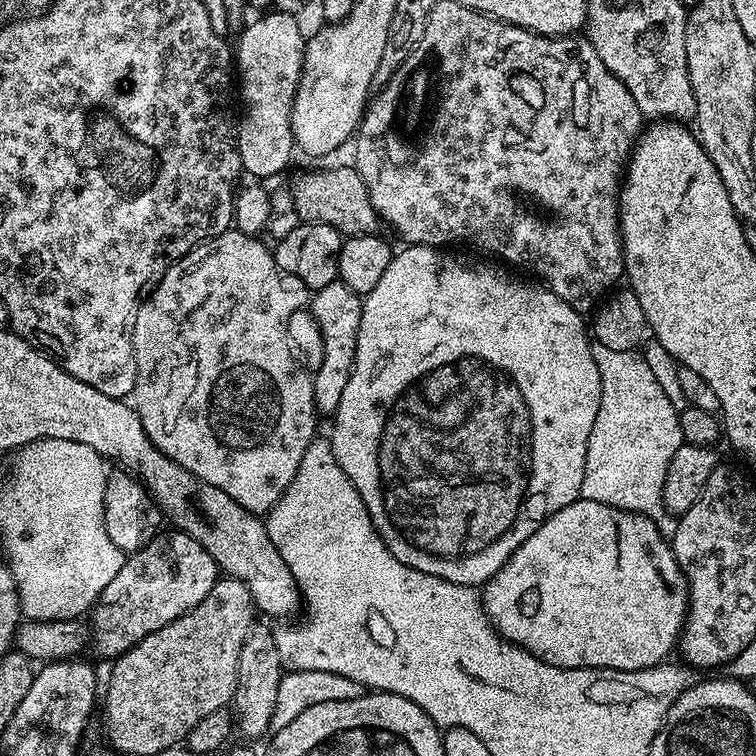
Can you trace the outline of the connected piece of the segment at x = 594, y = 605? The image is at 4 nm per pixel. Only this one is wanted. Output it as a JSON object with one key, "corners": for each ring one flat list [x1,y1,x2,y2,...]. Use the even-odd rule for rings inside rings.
{"corners":[[583,498,575,500,570,506,562,506,562,510,558,510,552,516,548,516,542,522,542,526,538,526,538,530,534,534,530,534,530,538,526,538,526,542,522,542,522,546,518,546,518,550,514,550,514,554,508,559,508,563,502,566,502,570,498,570,498,574,494,574,492,579,482,588,482,603,484,611,488,614,488,619,496,626,497,632,506,640,524,648,530,654,534,654,540,660,545,660,547,664,553,664,559,668,613,668,614,670,642,670,643,668,653,668,655,664,663,664,669,659,668,656,677,647,680,631,684,628,684,618,688,614,688,583,684,577,683,570,678,566,678,562,672,553,672,545,658,530,658,526,654,526,654,522,650,522,650,518,646,518,642,514,634,514,626,510,618,510,614,506,606,506,602,502,590,502]]}

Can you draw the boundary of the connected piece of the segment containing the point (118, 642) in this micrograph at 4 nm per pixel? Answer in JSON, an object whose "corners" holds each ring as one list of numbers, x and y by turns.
{"corners":[[179,530,161,531,146,546,131,553,125,559,122,570,118,570,114,582,110,582,106,590,102,590,99,603,90,612,91,647,96,647,96,652,100,656,115,658,122,655,135,644,140,644,142,638,154,634,154,630,162,630,162,626,174,622,174,618,194,610,194,606,198,606,198,602,202,602,202,598,210,594,217,579,218,569,214,558,210,558,208,551,194,537]]}

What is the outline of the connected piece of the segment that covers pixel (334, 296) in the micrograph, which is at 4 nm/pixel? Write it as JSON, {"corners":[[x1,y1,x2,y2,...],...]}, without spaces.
{"corners":[[339,279,330,282,330,286,315,289,311,297,312,320,320,331,320,344,324,347,324,357,321,358,320,365,312,376,317,413,335,413,338,402,342,402,342,390,346,390,346,382,350,382,356,357,358,326,362,322,363,305,361,296,354,290,350,290,350,286,346,286]]}

